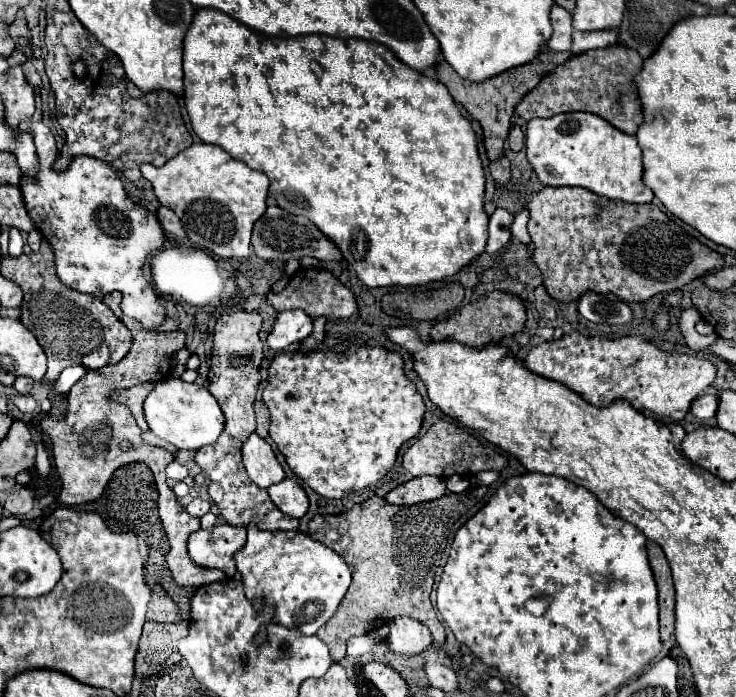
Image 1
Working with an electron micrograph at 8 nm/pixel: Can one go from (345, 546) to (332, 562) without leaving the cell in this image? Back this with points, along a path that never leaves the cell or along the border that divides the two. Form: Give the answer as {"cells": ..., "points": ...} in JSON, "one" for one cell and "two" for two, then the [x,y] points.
{"cells":"two","points":[[308,534],[313,539],[317,539],[323,545],[339,553],[352,571],[351,586],[345,598],[341,601],[336,615],[333,615],[333,617]]}

